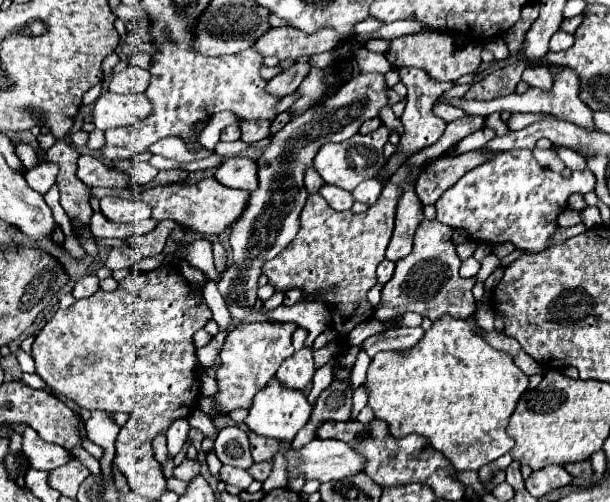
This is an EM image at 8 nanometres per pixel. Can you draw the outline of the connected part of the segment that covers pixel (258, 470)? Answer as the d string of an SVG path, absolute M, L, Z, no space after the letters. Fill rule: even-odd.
M261 461L261 463L253 463L249 467L249 475L257 481L265 481L269 475L271 475L271 469L273 469L273 461Z

